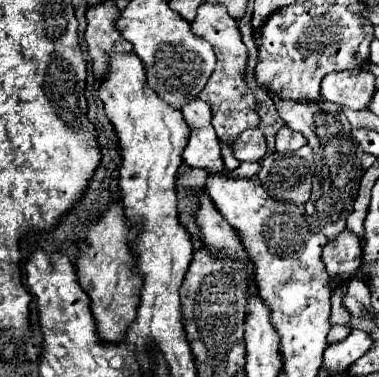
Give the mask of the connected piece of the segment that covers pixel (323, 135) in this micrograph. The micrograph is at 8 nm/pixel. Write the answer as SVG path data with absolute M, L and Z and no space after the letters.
M273 94L271 98L285 124L291 126L295 132L301 132L315 152L313 190L309 202L305 204L305 216L311 232L321 232L327 236L329 242L333 242L345 230L345 220L351 214L353 202L357 198L359 182L363 176L361 168L363 148L359 148L355 138L351 138L351 126L347 126L347 118L339 114L341 106L323 100L317 104L285 102L281 98L275 98Z

